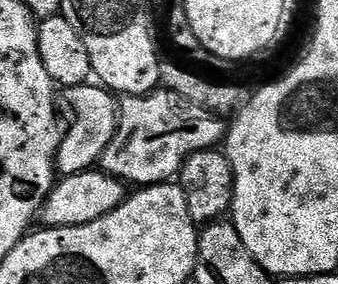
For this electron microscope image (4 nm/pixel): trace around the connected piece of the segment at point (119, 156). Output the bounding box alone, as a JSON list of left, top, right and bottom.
[98,87,226,187]

